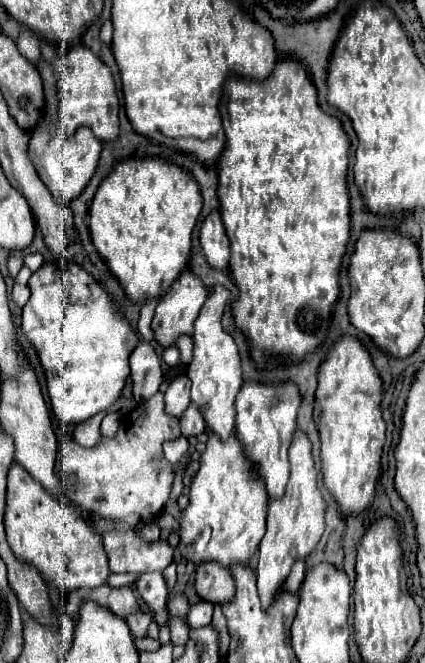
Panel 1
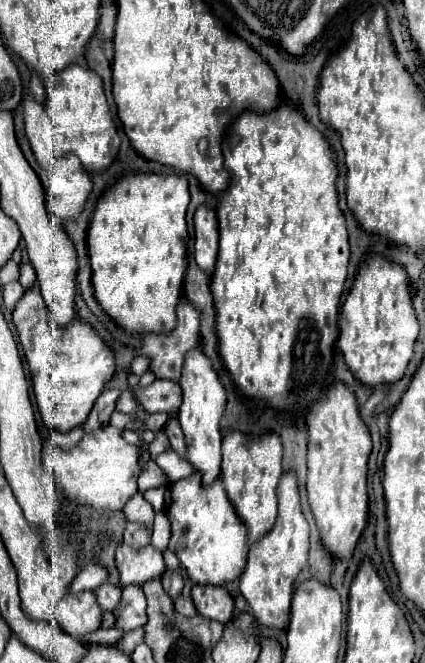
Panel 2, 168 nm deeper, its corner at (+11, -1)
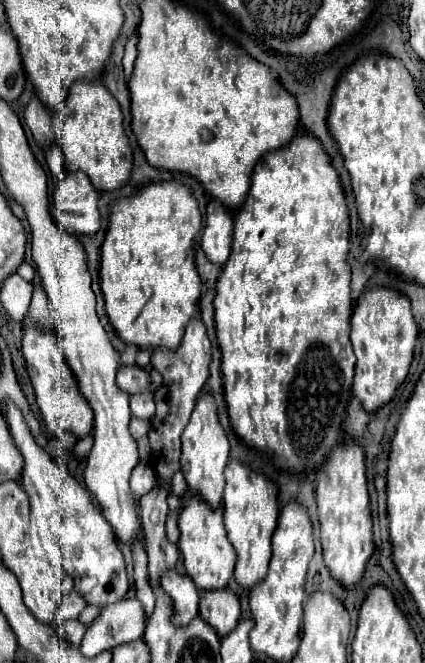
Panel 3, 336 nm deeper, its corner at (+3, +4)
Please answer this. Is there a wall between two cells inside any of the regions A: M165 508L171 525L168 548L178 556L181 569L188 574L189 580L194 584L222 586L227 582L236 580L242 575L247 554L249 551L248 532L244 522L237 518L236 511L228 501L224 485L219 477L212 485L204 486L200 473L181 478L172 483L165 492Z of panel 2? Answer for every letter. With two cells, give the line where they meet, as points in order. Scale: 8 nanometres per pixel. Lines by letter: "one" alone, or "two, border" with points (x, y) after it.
A: one

